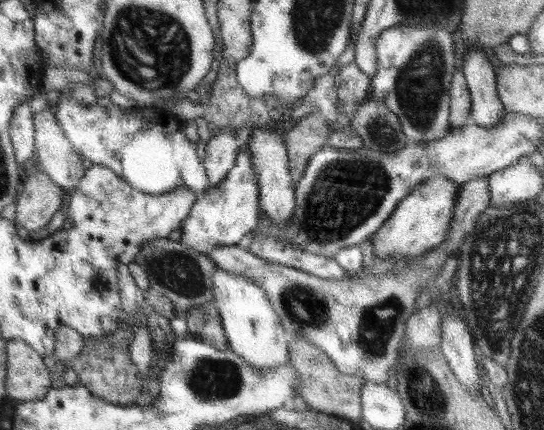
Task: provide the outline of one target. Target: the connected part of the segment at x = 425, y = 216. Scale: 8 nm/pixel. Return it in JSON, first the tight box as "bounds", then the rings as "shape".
{"bounds":[370,175,460,257],"shape":[[[445,175],[425,179],[409,195],[401,199],[389,220],[386,220],[383,226],[380,226],[379,230],[370,237],[373,254],[379,257],[389,257],[395,253],[420,256],[439,246],[449,234],[460,189],[459,183],[455,183]]]}

